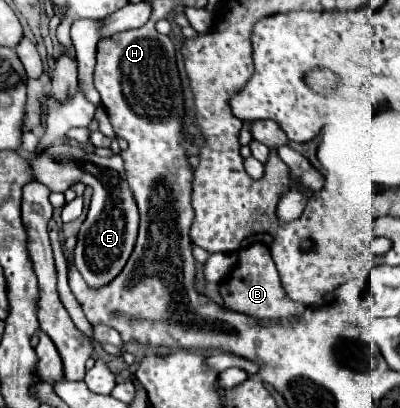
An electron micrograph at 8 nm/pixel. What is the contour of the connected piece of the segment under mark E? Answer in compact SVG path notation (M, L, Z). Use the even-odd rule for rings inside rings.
M53 144L39 154L29 154L27 160L33 180L49 186L51 192L57 192L57 180L77 180L93 188L93 200L101 202L101 216L91 218L91 222L81 228L81 240L77 240L77 270L91 288L113 282L133 252L139 226L139 210L127 186L121 156L115 154L111 158L101 158L83 152L79 146Z

